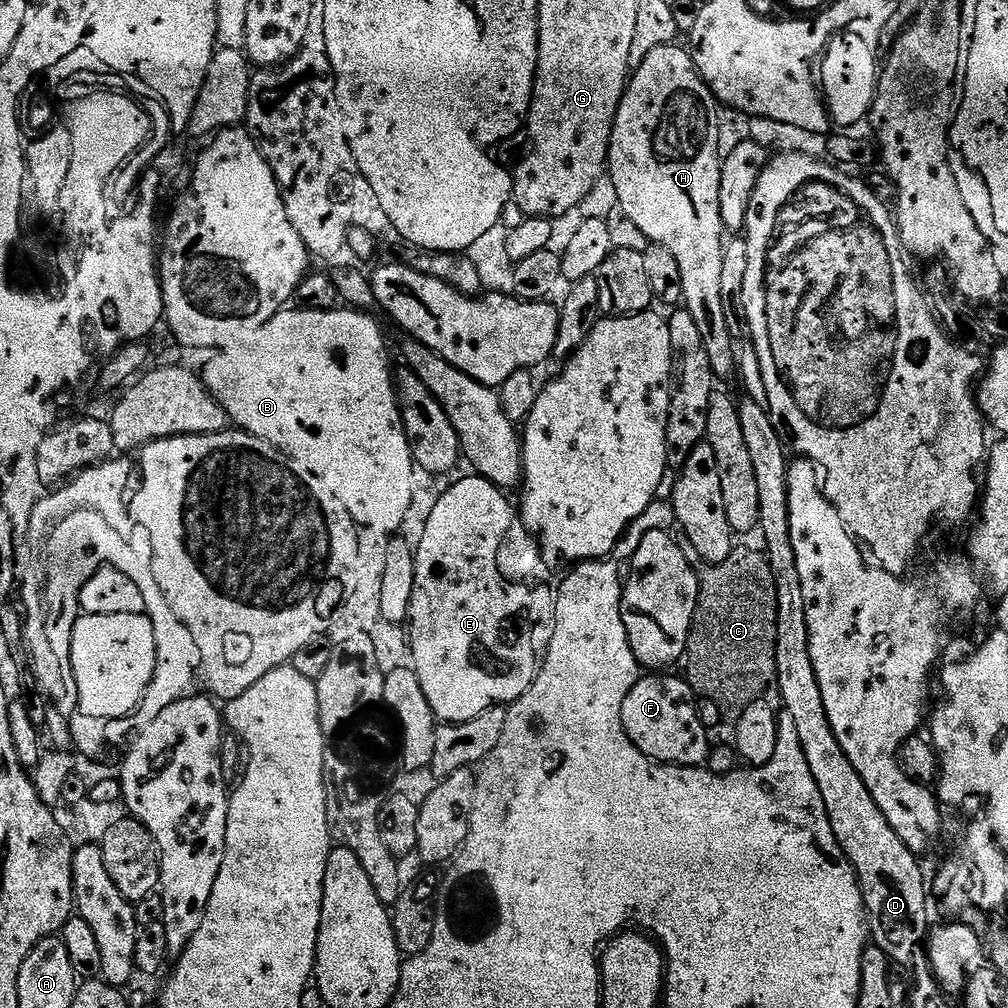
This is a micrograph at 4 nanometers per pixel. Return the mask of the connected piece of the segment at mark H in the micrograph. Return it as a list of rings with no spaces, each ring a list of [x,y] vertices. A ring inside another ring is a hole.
[[[679,43],[663,44],[650,54],[646,54],[643,62],[635,65],[631,73],[628,87],[624,89],[624,97],[616,111],[616,121],[612,127],[612,141],[608,144],[608,163],[606,172],[614,182],[617,190],[617,202],[619,211],[624,212],[624,216],[645,236],[645,241],[661,244],[678,258],[678,266],[682,270],[682,297],[683,307],[690,314],[694,314],[694,322],[698,325],[698,331],[702,334],[702,342],[706,345],[706,354],[710,354],[710,366],[714,370],[717,378],[724,376],[736,376],[738,372],[738,348],[734,346],[734,338],[726,326],[726,310],[722,306],[722,258],[724,257],[724,246],[726,243],[726,233],[722,214],[720,213],[720,203],[718,202],[718,190],[720,189],[720,166],[722,163],[722,151],[720,152],[720,111],[721,105],[718,103],[716,95],[712,93],[708,83],[701,78],[700,71],[696,68],[696,63],[692,61],[692,52],[687,47],[679,48]]]

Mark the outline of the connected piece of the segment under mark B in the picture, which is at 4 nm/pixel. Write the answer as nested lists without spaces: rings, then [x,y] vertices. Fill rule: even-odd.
[[[303,306],[295,307],[289,307],[270,318],[265,325],[261,326],[264,332],[256,330],[256,336],[252,336],[252,340],[244,340],[240,348],[232,348],[232,352],[220,348],[213,355],[216,357],[205,366],[204,372],[202,371],[202,379],[207,384],[209,392],[226,409],[229,421],[237,429],[255,436],[257,441],[264,443],[265,440],[266,443],[273,444],[281,452],[279,453],[281,457],[286,456],[284,458],[290,461],[293,469],[299,470],[305,477],[312,476],[306,480],[306,484],[317,497],[333,496],[344,507],[341,509],[361,527],[370,526],[382,532],[392,532],[388,534],[399,533],[396,531],[403,526],[404,519],[412,508],[412,491],[416,488],[418,469],[412,458],[412,448],[408,444],[406,416],[402,411],[394,383],[394,367],[392,368],[391,362],[388,361],[388,344],[384,341],[384,332],[372,314],[364,310],[337,306],[328,312],[313,312]]]

